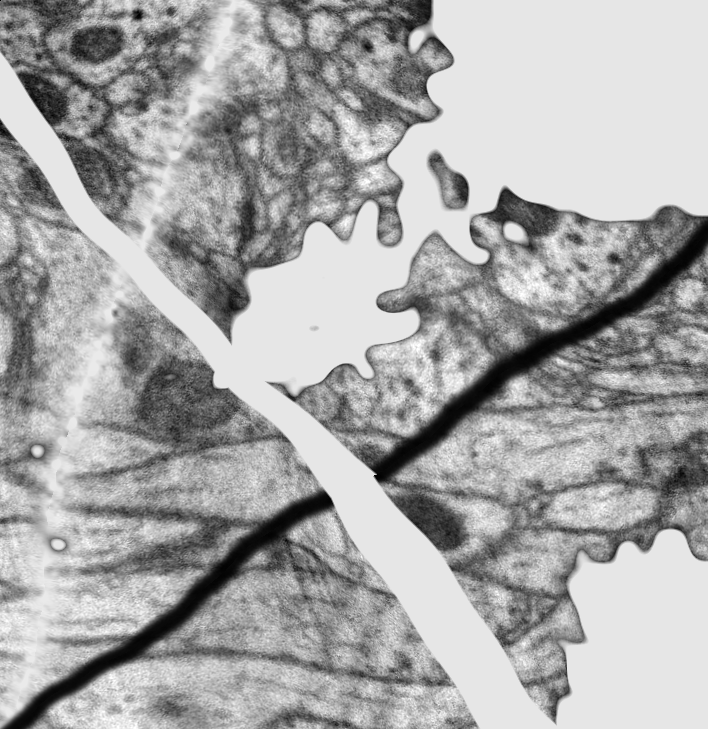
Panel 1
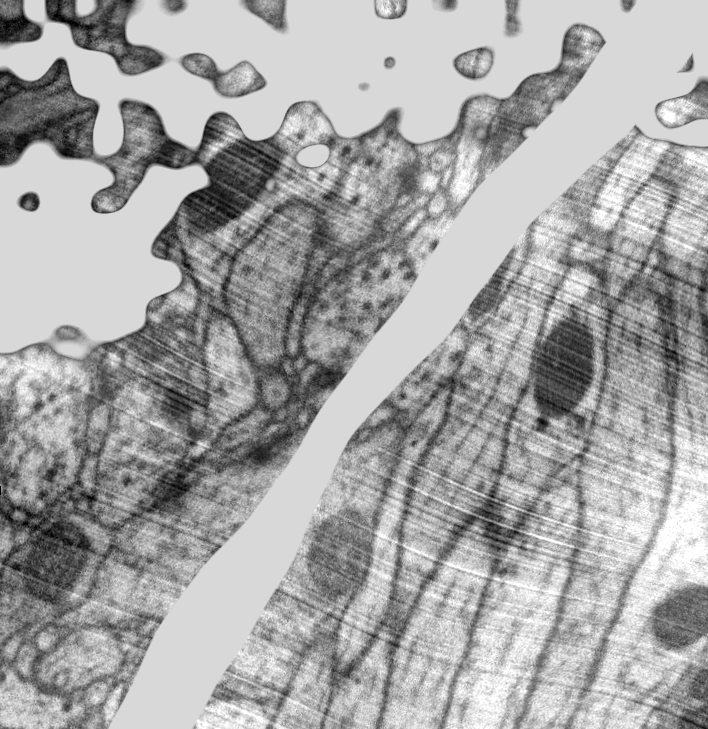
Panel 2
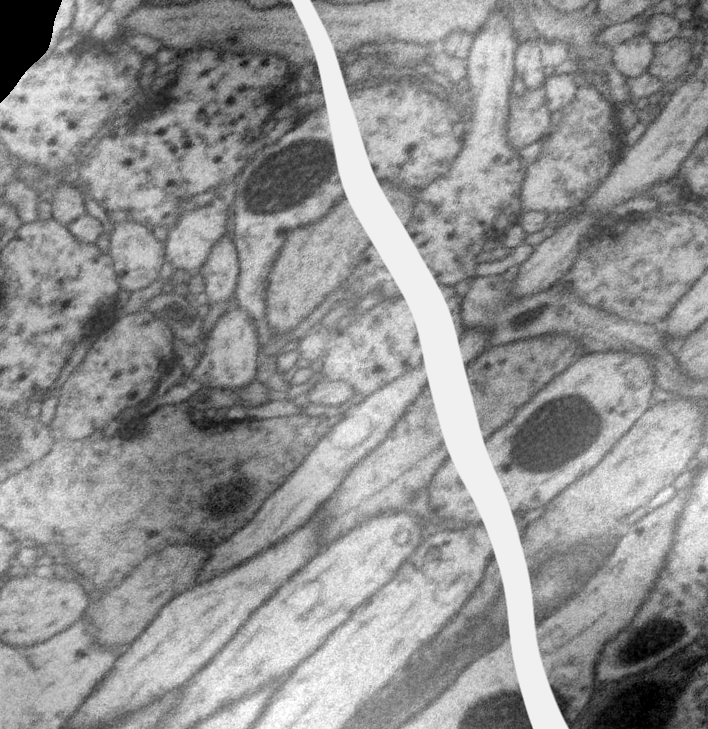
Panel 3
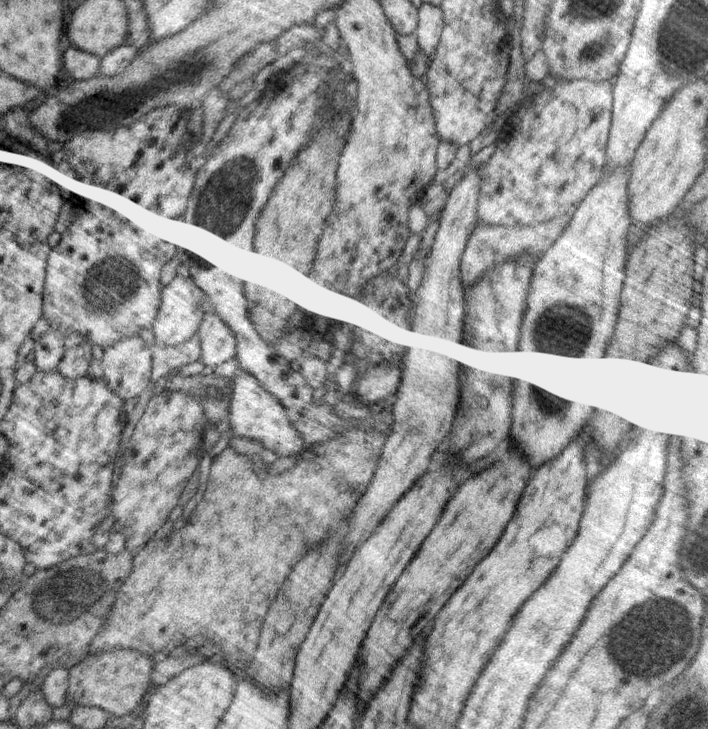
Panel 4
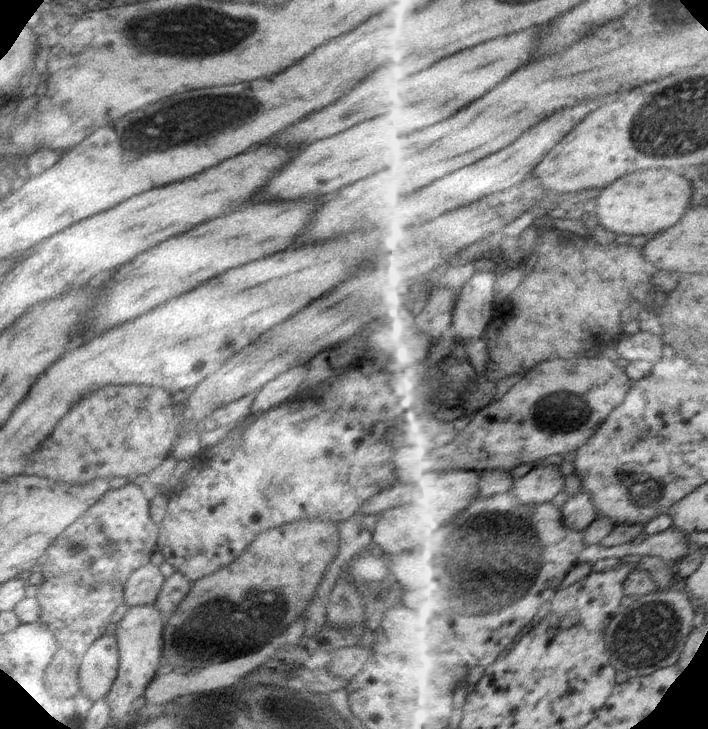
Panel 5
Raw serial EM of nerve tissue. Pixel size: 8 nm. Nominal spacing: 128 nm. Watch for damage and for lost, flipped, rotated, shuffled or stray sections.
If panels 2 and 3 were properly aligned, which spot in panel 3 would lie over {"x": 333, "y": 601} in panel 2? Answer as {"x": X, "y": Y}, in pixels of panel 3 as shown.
{"x": 200, "y": 540}

